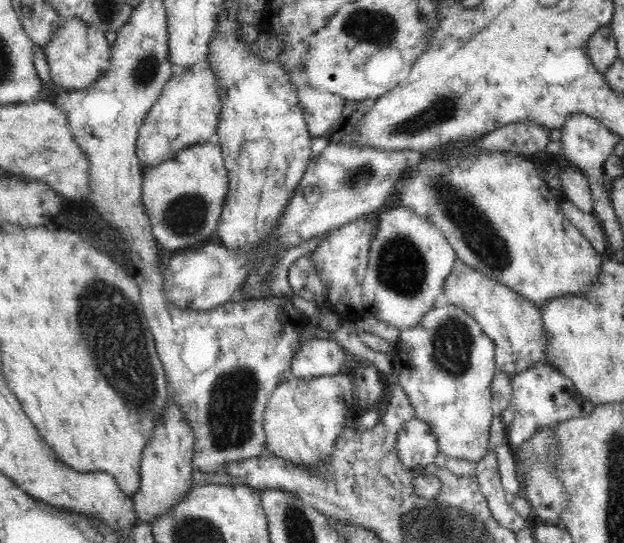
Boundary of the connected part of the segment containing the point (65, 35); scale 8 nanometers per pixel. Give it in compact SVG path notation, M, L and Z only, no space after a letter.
M77 16L74 18L60 17L57 32L52 36L50 44L42 51L46 53L46 61L50 74L58 87L66 90L86 90L110 68L110 44L103 30L90 26Z

